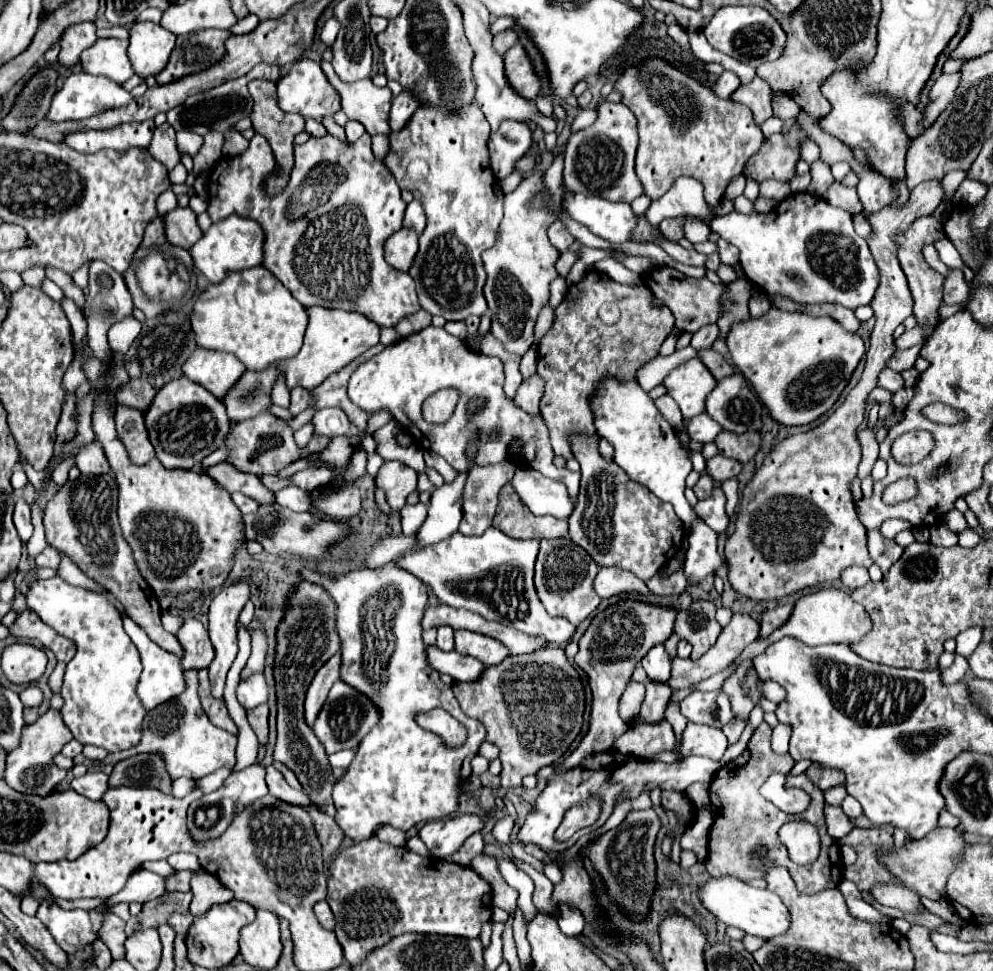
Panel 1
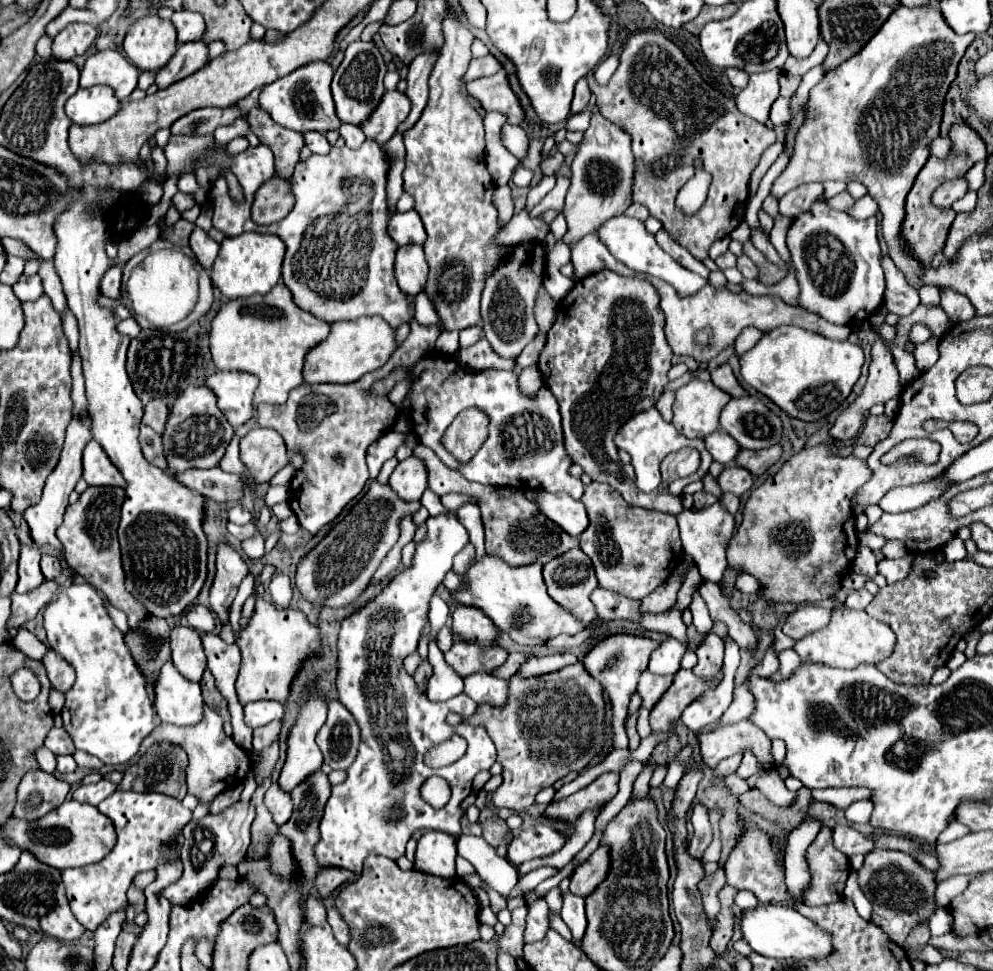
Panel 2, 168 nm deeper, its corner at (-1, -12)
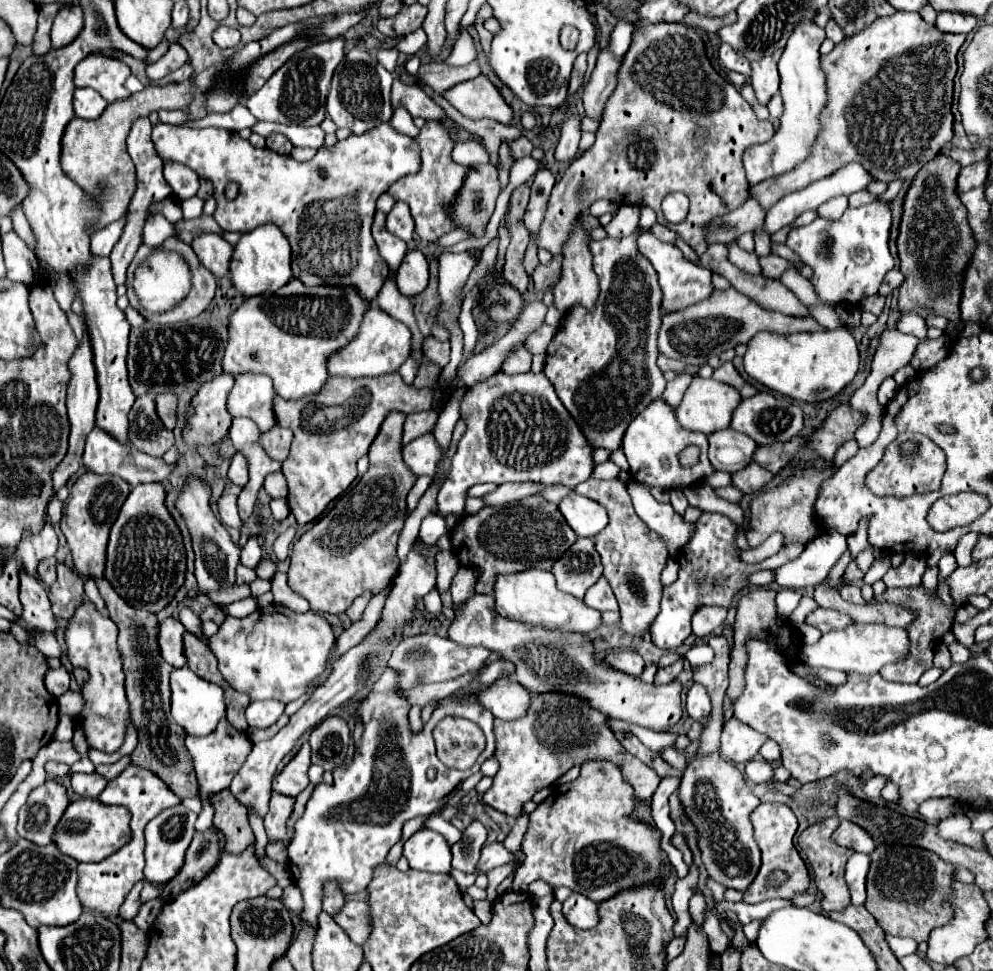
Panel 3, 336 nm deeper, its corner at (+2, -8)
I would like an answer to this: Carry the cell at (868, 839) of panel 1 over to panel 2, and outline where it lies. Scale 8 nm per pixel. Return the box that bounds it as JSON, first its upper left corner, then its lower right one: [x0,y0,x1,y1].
[858,848,936,946]

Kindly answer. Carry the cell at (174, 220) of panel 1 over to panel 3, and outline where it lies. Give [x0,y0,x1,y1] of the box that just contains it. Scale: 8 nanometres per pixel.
[191,234,233,278]

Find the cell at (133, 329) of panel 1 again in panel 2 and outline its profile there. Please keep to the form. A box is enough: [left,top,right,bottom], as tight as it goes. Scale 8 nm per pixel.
[118,318,140,338]

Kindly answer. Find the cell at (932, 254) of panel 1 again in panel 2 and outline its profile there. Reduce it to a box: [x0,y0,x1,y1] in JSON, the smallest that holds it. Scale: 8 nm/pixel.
[940,290,974,322]

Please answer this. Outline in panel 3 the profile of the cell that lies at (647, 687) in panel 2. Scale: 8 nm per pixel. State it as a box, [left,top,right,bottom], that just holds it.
[653,660,683,684]

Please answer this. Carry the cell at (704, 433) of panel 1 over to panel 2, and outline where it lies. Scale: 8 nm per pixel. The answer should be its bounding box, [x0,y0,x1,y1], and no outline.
[704,428,740,466]

